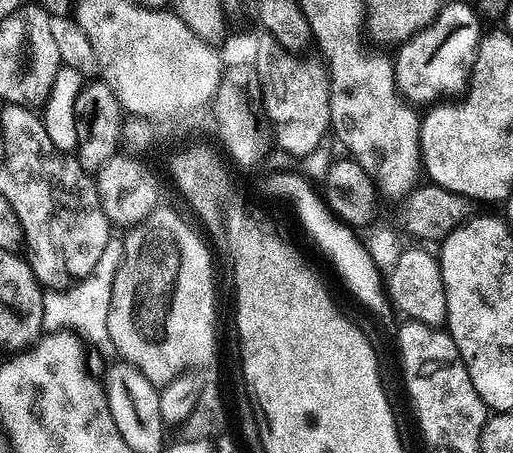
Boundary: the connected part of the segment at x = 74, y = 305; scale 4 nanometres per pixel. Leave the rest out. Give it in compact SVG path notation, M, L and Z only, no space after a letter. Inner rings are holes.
M119 240L109 241L106 251L102 251L102 259L94 267L90 275L81 277L79 281L55 291L44 294L42 307L42 323L44 329L69 329L80 334L93 346L107 350L110 346L110 331L106 327L106 315L110 311L110 291L114 287L114 275L124 258L124 246Z

